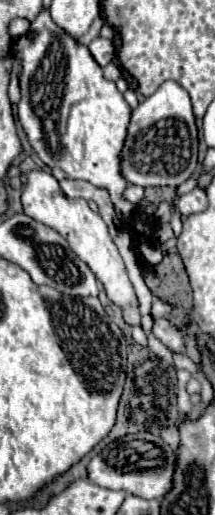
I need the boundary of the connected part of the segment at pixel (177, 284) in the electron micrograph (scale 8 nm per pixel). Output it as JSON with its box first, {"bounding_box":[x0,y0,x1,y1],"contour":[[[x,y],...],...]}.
{"bounding_box":[142,263,192,327],"contour":[[[142,263],[144,281],[150,287],[154,295],[158,295],[162,301],[172,303],[176,309],[168,315],[168,319],[182,327],[188,323],[188,313],[192,311],[192,289],[188,283],[186,273],[166,273],[164,265],[148,265]]]}

